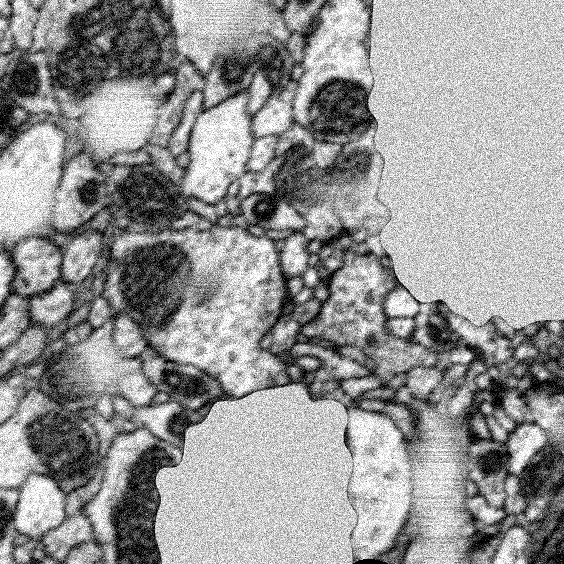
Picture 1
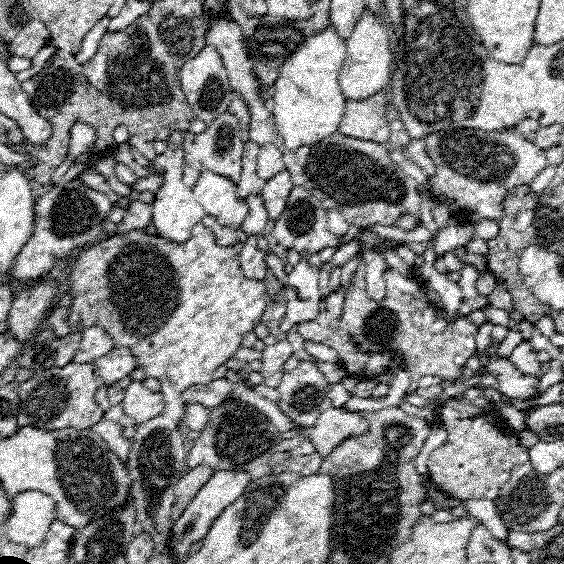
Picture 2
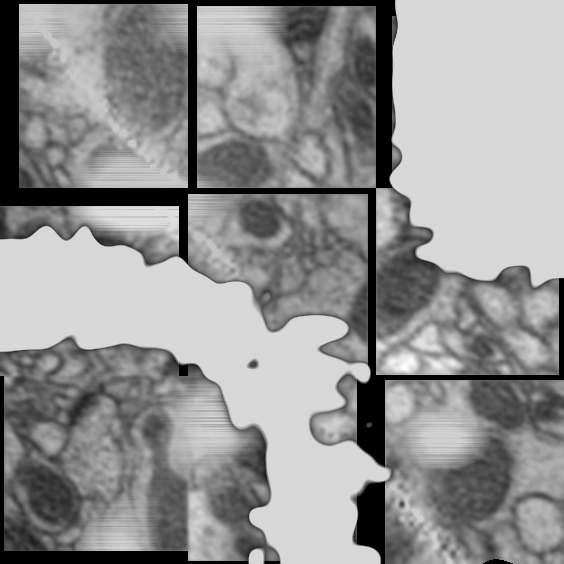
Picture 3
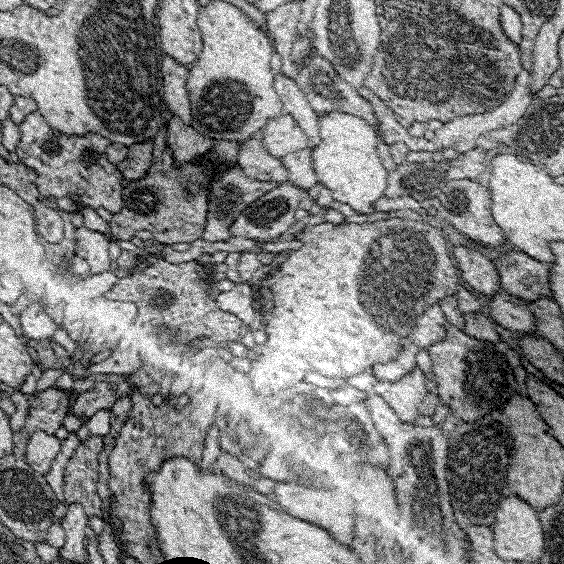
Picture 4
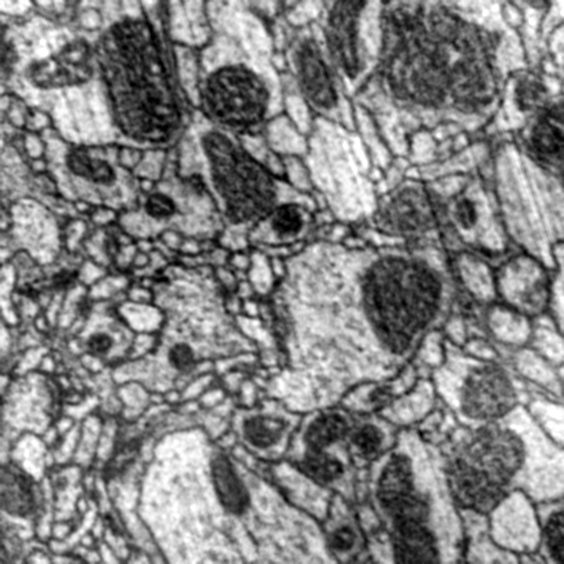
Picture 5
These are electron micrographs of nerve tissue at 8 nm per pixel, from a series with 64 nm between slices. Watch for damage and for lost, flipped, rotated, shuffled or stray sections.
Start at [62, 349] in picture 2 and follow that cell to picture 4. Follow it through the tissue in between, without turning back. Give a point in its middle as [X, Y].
[451, 309]

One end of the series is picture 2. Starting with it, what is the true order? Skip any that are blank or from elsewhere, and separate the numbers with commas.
2, 3, 4, 5, 1

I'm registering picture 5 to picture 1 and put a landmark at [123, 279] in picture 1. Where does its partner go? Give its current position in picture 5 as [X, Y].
[429, 293]

